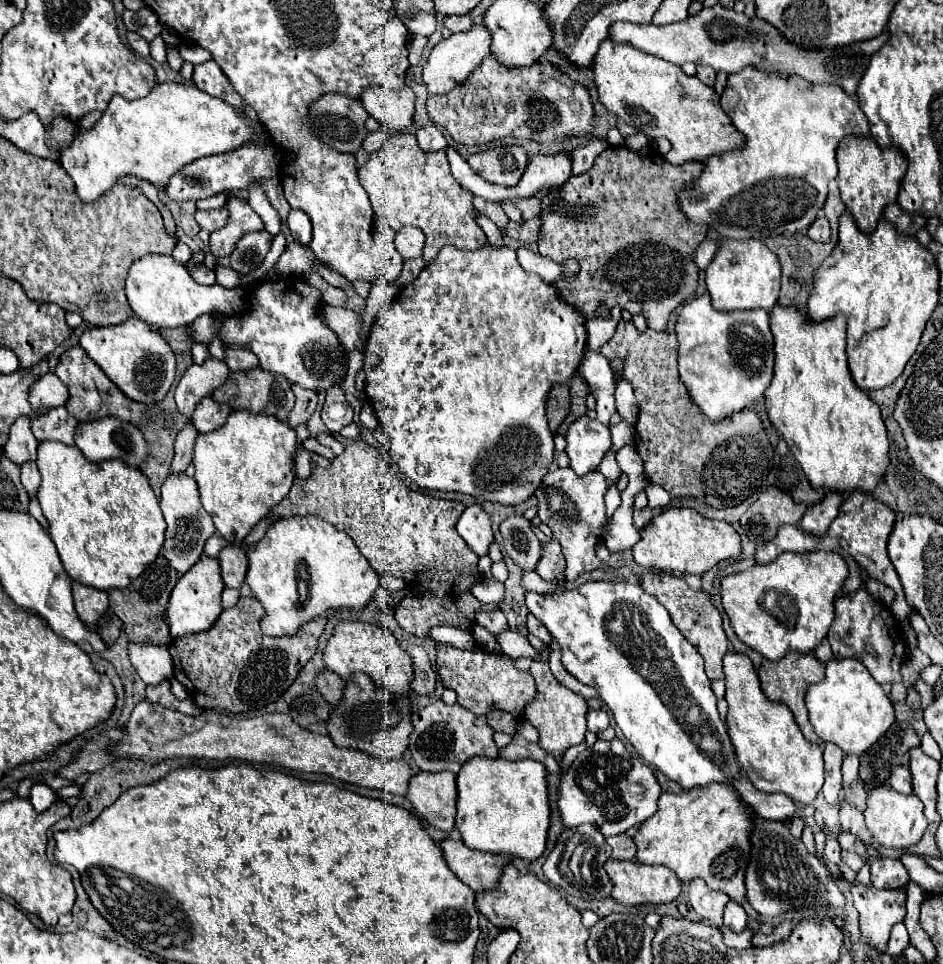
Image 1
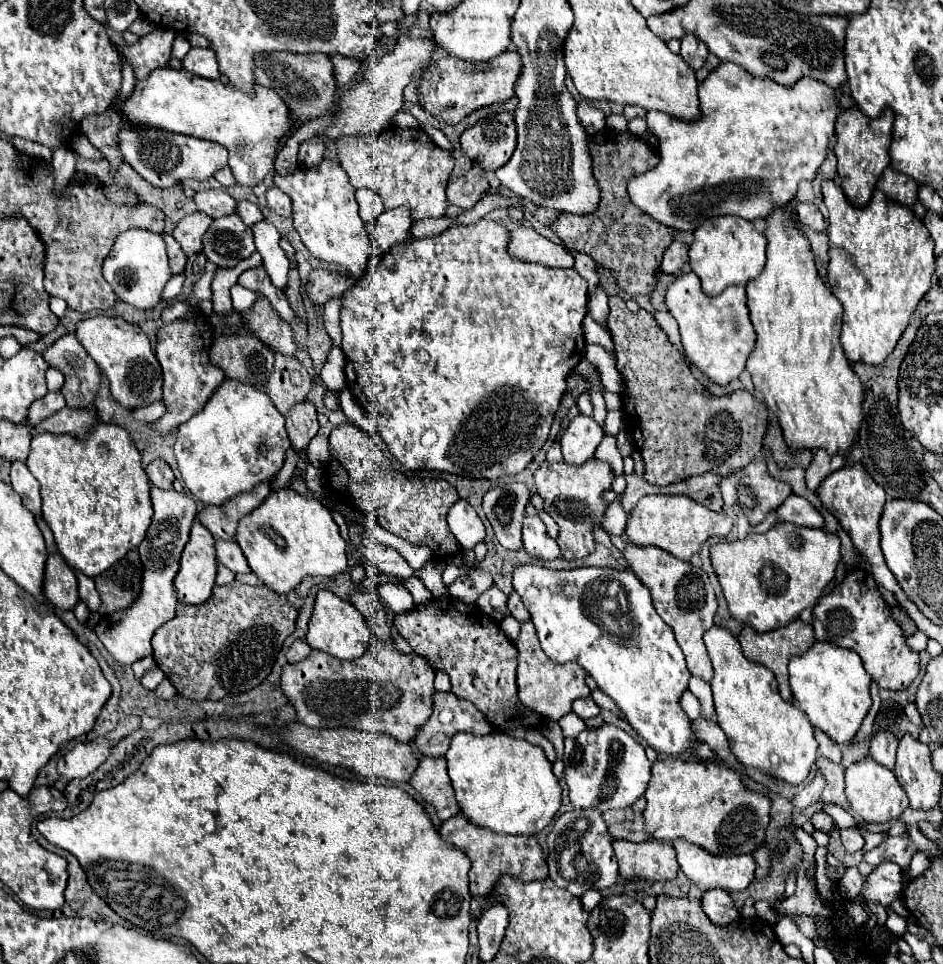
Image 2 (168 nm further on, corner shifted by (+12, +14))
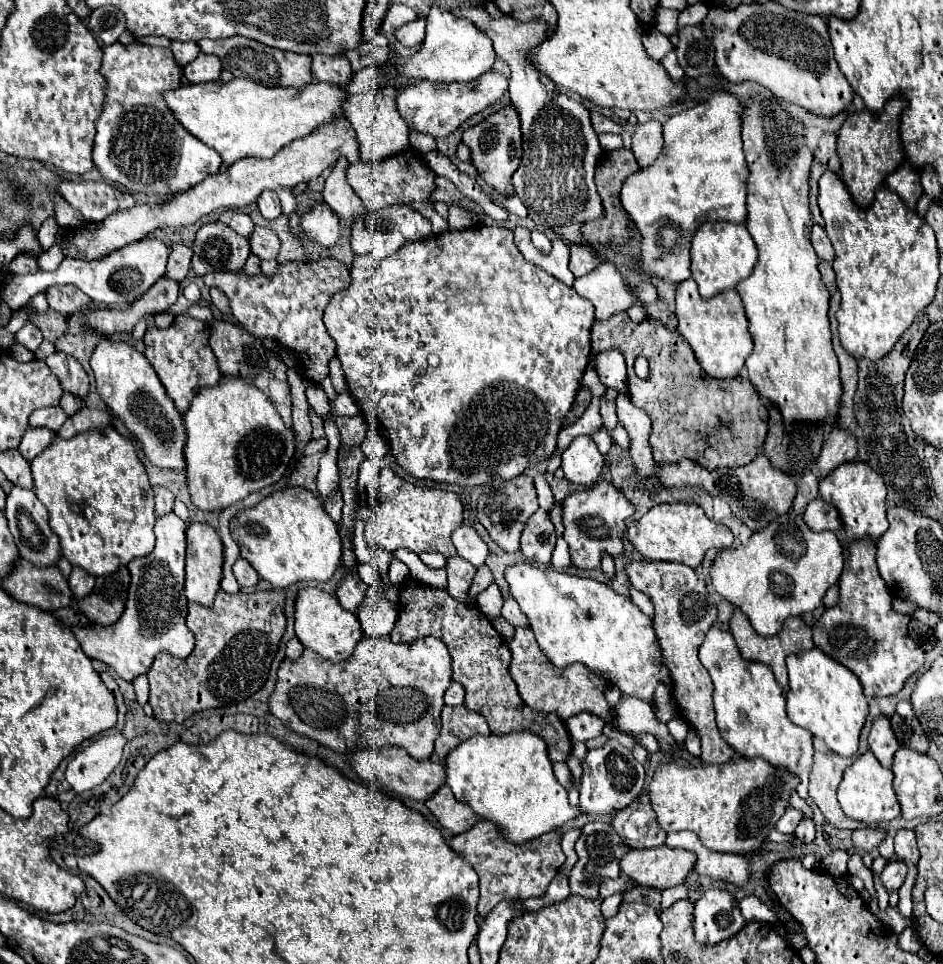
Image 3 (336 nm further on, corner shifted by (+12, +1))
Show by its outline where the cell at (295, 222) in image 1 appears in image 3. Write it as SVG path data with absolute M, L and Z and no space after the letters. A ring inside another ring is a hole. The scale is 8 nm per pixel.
M267 190L257 198L257 208L261 212L263 218L267 220L275 220L281 216L281 202L275 190Z

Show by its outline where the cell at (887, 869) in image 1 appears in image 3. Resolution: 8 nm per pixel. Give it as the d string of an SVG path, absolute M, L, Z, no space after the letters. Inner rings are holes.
M899 830L895 834L895 854L899 860L905 860L907 866L917 864L919 848L917 848L917 838L913 830Z

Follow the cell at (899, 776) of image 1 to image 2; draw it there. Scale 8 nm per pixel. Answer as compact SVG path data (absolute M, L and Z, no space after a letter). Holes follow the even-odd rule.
M877 733L871 741L871 757L885 765L887 769L895 767L895 753L897 753L897 739L891 733Z

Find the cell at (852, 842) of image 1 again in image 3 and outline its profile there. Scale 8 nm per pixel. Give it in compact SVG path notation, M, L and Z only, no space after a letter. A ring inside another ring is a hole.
M803 818L799 826L795 828L795 838L801 840L803 844L811 844L815 840L815 824L811 818Z

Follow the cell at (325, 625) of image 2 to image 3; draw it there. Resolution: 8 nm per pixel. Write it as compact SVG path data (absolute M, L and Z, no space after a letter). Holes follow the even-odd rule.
M303 588L295 600L295 634L303 646L315 650L329 662L341 662L353 654L355 644L363 638L363 628L351 612L339 606L339 600L319 588Z

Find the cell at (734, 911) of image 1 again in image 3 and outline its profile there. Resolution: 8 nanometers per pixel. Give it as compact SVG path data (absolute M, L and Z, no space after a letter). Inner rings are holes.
M709 888L693 906L693 934L701 944L713 946L727 940L747 924L741 916L739 904L727 890Z

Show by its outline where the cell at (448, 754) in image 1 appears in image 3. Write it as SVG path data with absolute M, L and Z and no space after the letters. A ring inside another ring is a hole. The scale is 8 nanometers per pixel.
M443 706L441 712L443 728L441 736L435 742L435 752L445 758L453 748L457 748L463 740L477 736L477 734L491 734L487 722L481 718L479 712L467 710L465 706Z

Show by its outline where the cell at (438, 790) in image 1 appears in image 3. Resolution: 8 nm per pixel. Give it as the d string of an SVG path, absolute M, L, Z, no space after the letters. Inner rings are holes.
M441 786L425 804L439 820L439 824L451 830L453 834L467 832L467 828L475 826L475 822L479 820L477 814L465 802L455 800L449 786Z

